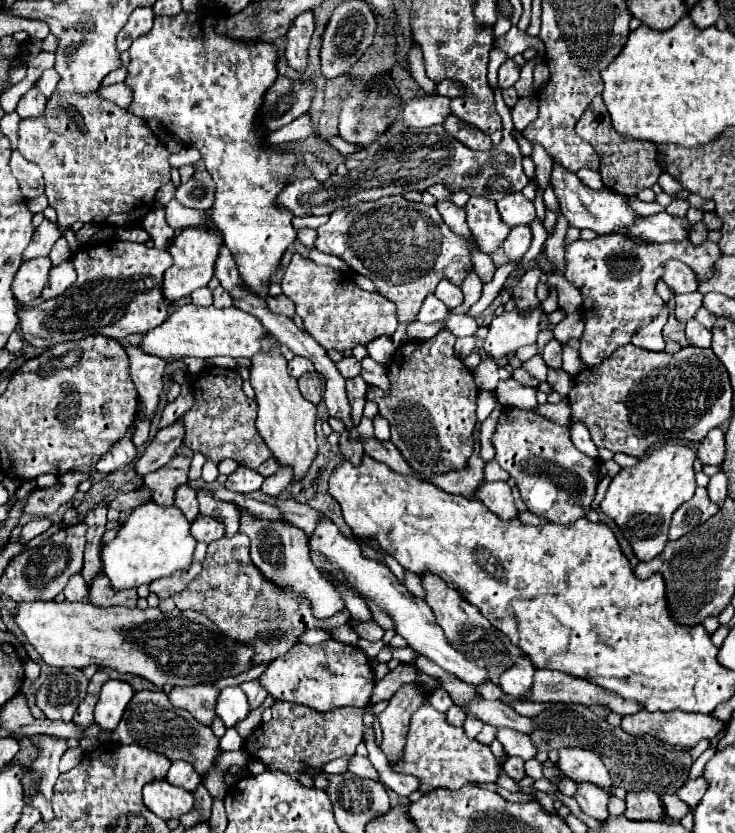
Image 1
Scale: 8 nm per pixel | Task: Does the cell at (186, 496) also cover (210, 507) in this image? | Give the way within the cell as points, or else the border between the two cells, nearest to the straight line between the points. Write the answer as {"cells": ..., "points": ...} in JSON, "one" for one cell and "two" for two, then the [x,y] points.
{"cells":"two","points":[[197,491],[197,499],[200,514]]}

